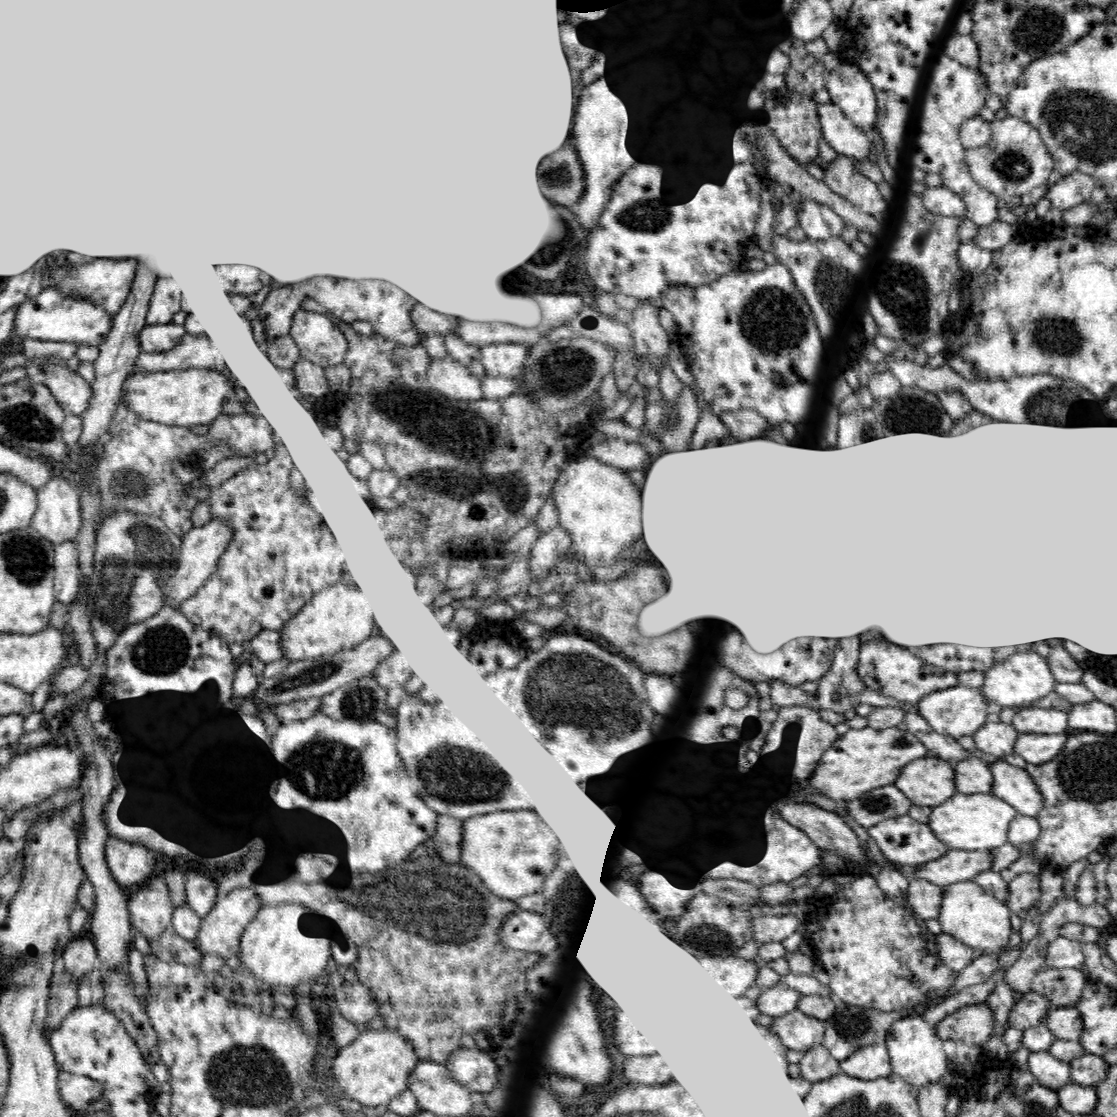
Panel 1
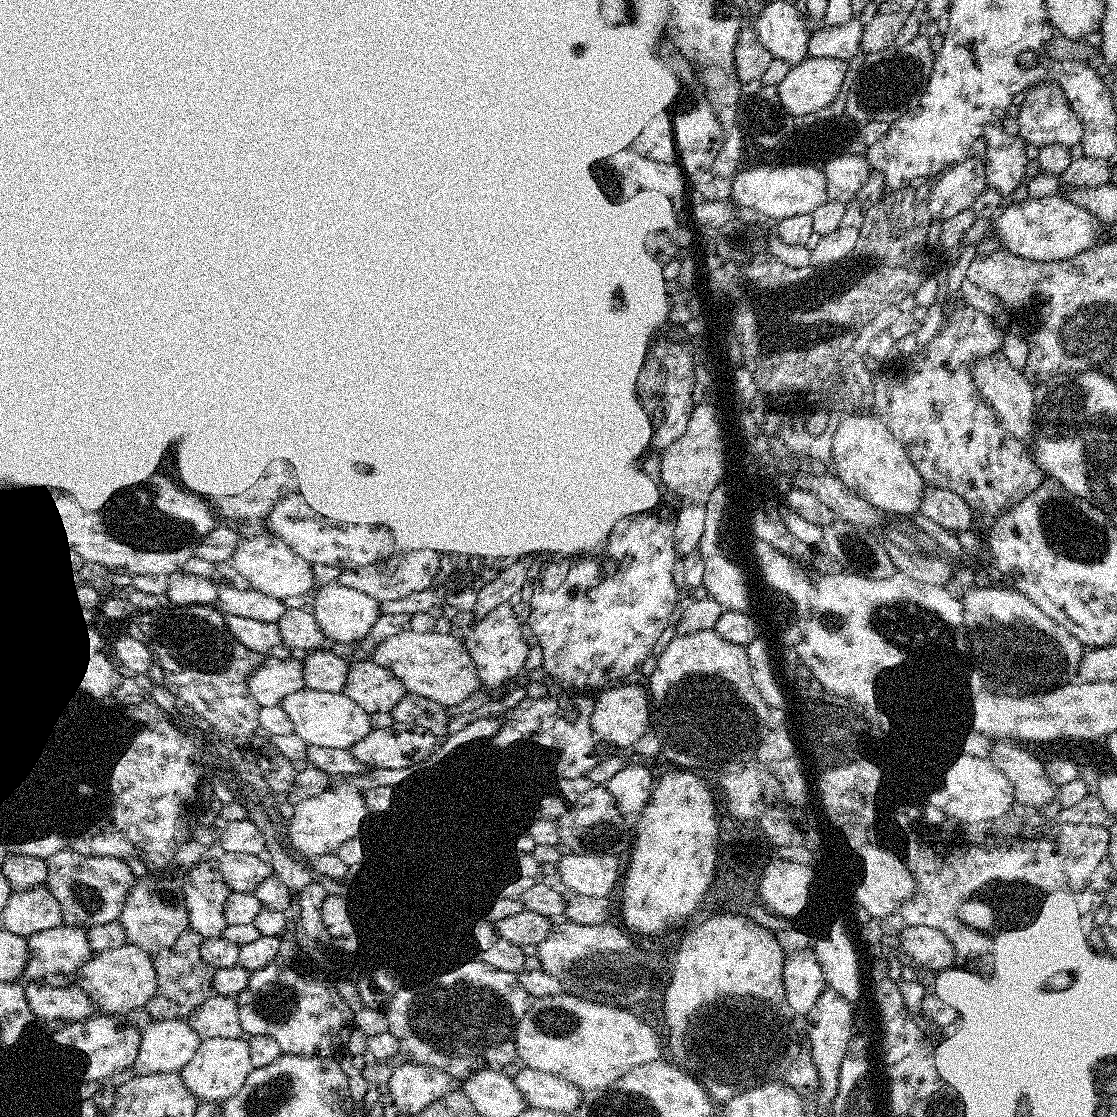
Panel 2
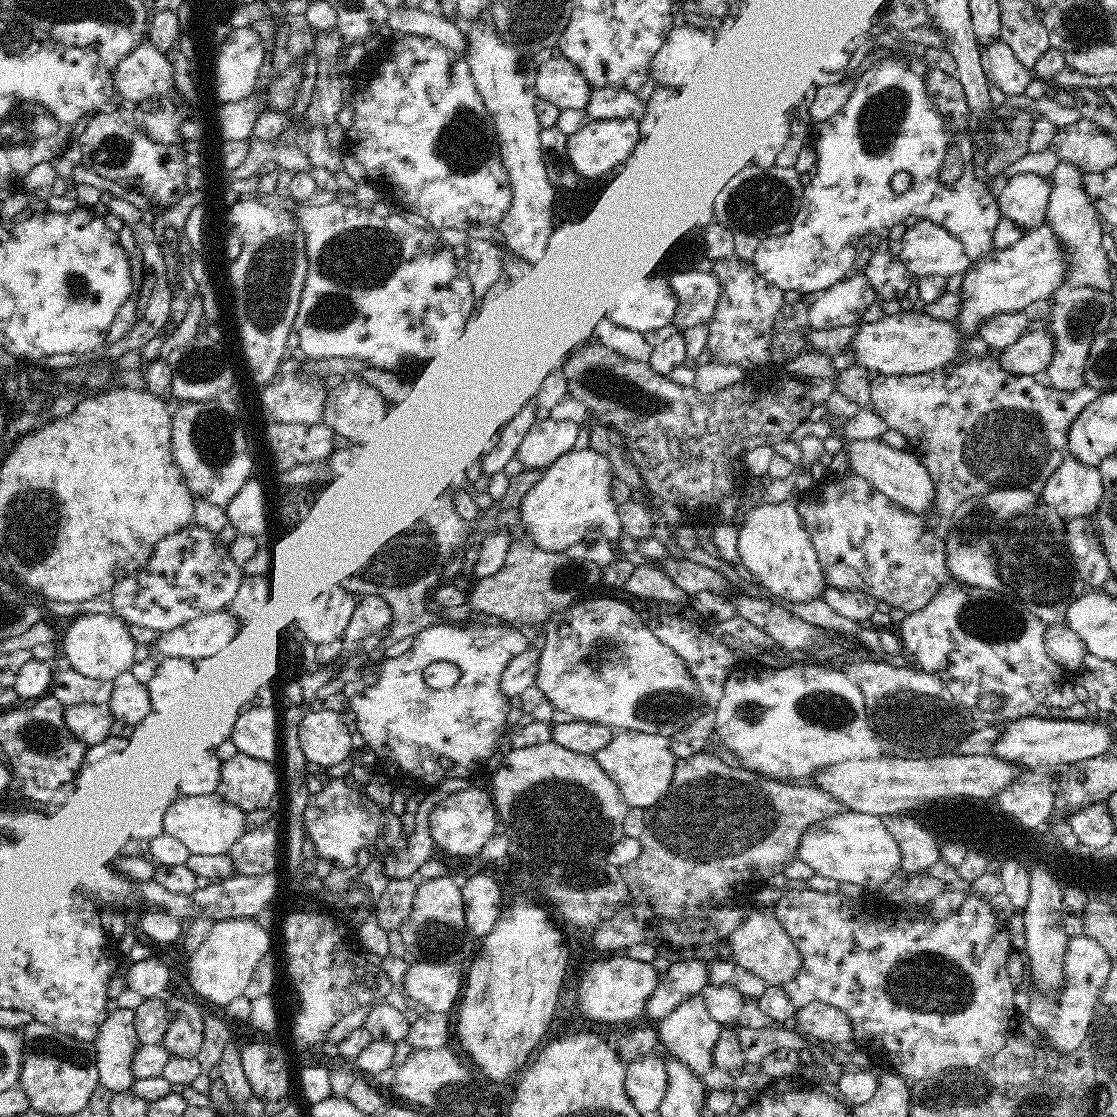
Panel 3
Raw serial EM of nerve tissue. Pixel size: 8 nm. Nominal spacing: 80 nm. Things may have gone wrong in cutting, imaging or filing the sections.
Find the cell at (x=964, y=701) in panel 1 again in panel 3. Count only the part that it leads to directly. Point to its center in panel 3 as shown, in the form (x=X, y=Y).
(x=174, y=687)

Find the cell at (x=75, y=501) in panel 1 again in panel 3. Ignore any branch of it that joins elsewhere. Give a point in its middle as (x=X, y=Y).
(x=1073, y=489)

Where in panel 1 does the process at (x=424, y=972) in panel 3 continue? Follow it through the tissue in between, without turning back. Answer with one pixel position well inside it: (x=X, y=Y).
(x=724, y=977)

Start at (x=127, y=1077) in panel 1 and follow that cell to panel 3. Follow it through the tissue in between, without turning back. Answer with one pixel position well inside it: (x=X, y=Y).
(x=1087, y=966)

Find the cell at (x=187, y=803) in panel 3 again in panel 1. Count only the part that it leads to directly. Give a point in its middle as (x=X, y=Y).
(x=974, y=823)

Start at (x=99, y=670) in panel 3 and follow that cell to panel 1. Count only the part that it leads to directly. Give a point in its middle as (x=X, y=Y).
(x=1027, y=676)

